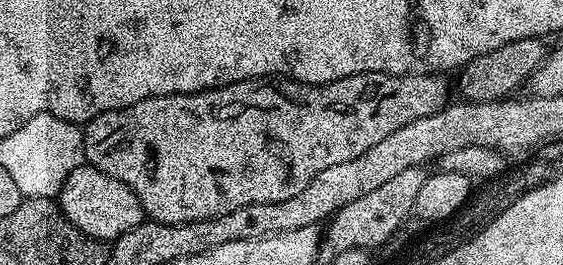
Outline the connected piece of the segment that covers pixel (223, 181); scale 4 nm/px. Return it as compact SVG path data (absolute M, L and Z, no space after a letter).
M390 72L349 74L347 78L339 78L330 84L302 82L297 78L262 78L240 80L222 88L209 88L206 92L147 98L126 108L107 110L84 125L85 158L88 167L99 170L111 178L119 178L119 182L126 184L135 194L135 198L139 198L141 208L150 221L159 224L190 224L200 220L214 220L216 216L231 214L231 210L239 210L239 206L251 206L259 202L287 202L287 198L295 198L299 190L307 187L311 178L315 178L315 174L328 170L330 166L339 166L339 162L351 162L351 158L359 158L363 150L371 150L371 146L383 142L383 138L388 138L390 134L395 134L395 130L407 126L407 122L415 122L415 118L427 118L427 114L435 114L451 100L445 78L441 74L396 76Z

